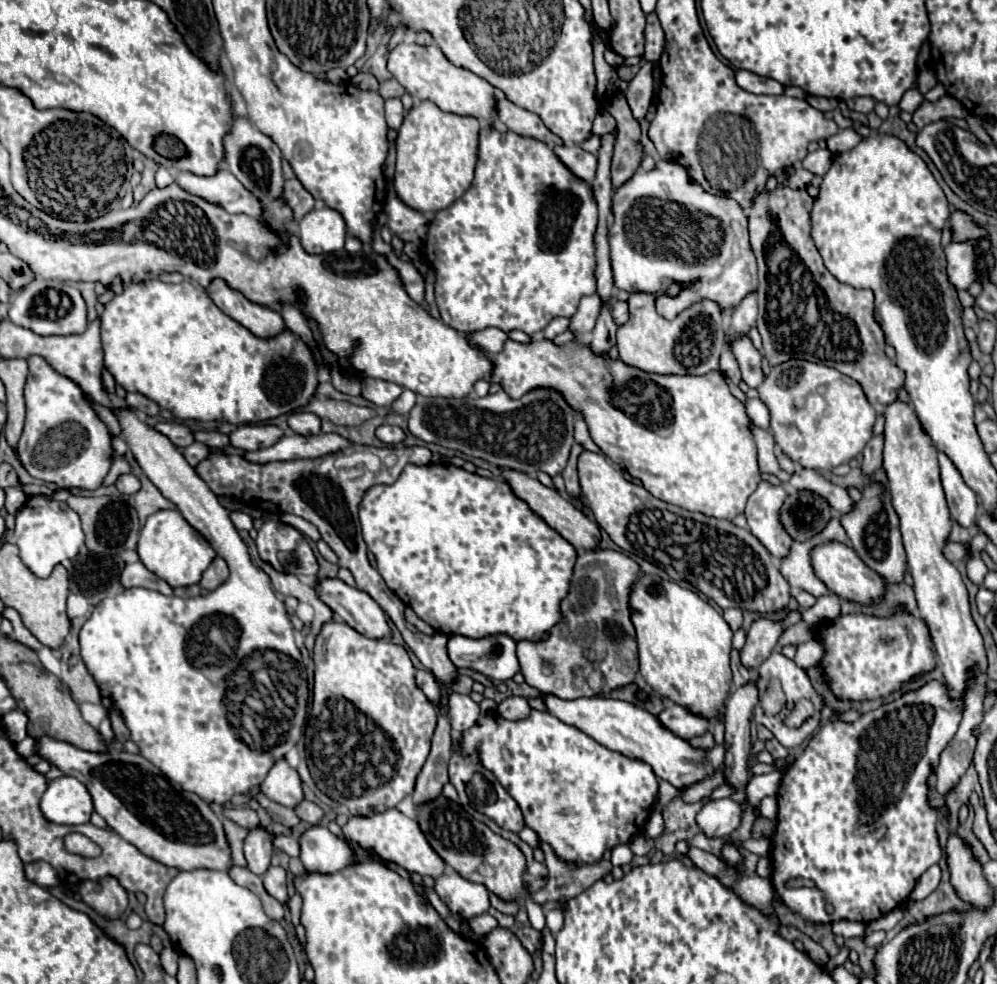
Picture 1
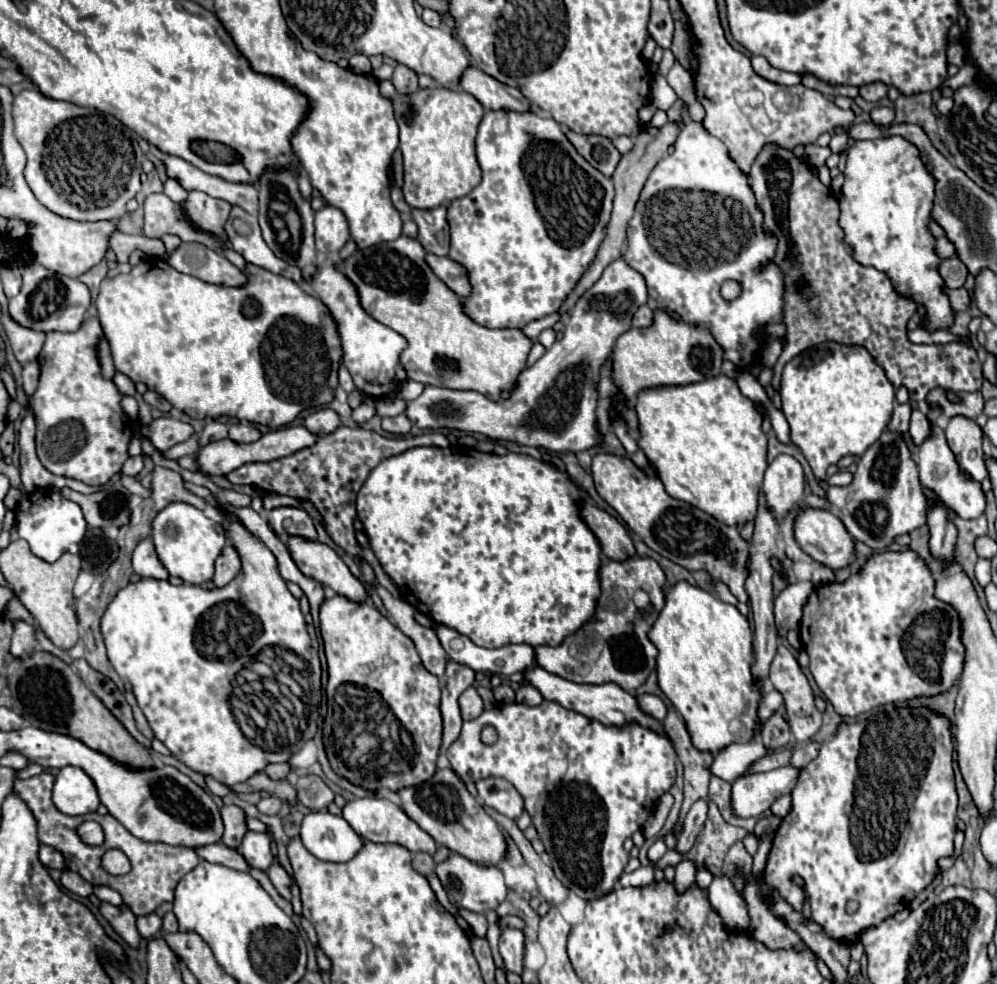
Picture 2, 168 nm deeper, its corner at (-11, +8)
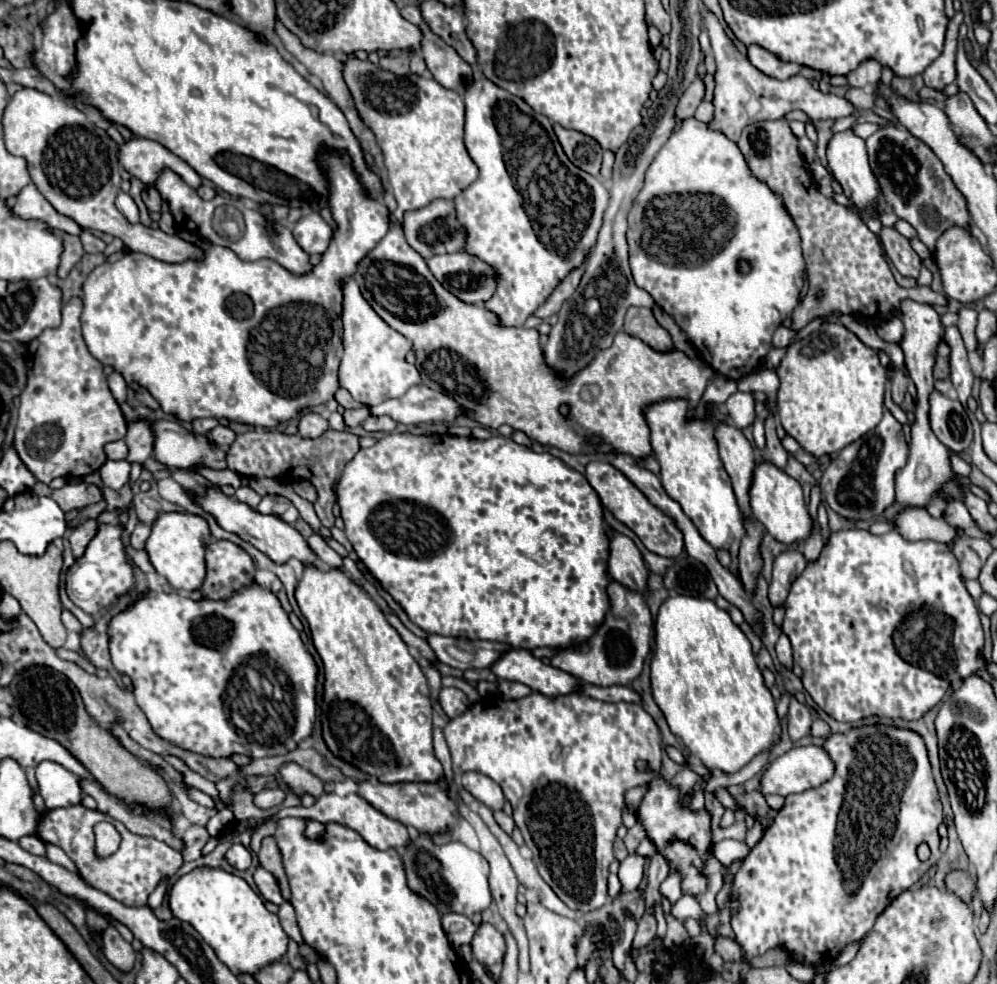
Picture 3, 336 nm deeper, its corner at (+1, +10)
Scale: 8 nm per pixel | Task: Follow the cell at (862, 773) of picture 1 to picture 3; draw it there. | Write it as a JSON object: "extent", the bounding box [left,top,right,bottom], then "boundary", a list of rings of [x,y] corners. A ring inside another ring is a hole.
{"extent":[731,724,943,966],"boundary":[[[875,724],[875,726],[853,728],[847,734],[831,734],[827,738],[827,742],[823,744],[823,748],[829,752],[829,756],[835,762],[833,778],[827,780],[825,784],[821,784],[819,788],[805,790],[801,794],[789,794],[787,796],[787,806],[783,806],[779,810],[779,814],[775,816],[773,824],[765,830],[765,834],[759,840],[759,844],[747,854],[741,870],[735,876],[735,884],[733,884],[733,894],[731,896],[739,898],[741,912],[731,918],[731,926],[735,930],[737,942],[745,950],[747,958],[753,958],[757,954],[765,954],[767,950],[781,946],[781,948],[785,948],[789,952],[791,960],[801,962],[805,966],[829,964],[831,960],[835,960],[841,954],[841,950],[849,942],[855,942],[855,940],[863,938],[871,930],[871,926],[875,924],[877,916],[893,902],[893,898],[897,898],[901,892],[909,890],[909,886],[915,884],[941,856],[937,826],[943,822],[943,810],[941,810],[939,794],[937,794],[937,788],[935,788],[935,780],[931,776],[931,764],[929,764],[929,758],[927,758],[927,748],[925,748],[923,738],[919,734],[915,734],[911,730],[901,730],[901,728]],[[921,842],[927,842],[929,848],[931,848],[931,856],[925,862],[921,862],[917,858],[917,852],[915,852]]]}

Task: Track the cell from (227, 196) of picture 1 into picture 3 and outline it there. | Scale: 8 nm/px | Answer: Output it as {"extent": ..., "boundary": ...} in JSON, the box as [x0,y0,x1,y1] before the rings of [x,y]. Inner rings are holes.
{"extent":[119,136,201,188],"boundary":[[[133,136],[131,140],[125,140],[119,146],[119,164],[131,176],[139,178],[143,184],[153,184],[163,168],[171,168],[189,186],[193,188],[201,186],[201,176],[187,162],[183,162],[173,152],[169,152],[159,142],[153,142],[147,138]]]}

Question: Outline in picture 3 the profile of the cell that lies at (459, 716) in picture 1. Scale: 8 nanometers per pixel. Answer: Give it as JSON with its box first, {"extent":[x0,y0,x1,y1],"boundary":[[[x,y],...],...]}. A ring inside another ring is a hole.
{"extent":[439,688,469,718],"boundary":[[[441,688],[439,692],[439,702],[441,702],[441,708],[443,712],[449,716],[449,718],[457,718],[459,714],[463,714],[469,706],[469,700],[467,700],[467,694],[459,688]]]}

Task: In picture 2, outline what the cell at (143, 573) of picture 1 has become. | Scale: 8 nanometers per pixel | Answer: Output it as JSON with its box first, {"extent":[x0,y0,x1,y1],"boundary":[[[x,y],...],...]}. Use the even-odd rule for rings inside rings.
{"extent":[133,538,169,580],"boundary":[[[145,538],[137,544],[137,548],[133,552],[133,572],[143,578],[157,578],[157,580],[169,578],[169,572],[157,558],[151,538]]]}

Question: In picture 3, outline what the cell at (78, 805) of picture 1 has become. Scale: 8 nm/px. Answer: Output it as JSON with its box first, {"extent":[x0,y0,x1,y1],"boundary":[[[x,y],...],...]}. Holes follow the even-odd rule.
{"extent":[35,760,83,810],"boundary":[[[45,760],[37,766],[35,776],[37,776],[39,794],[49,810],[67,808],[81,802],[83,792],[79,786],[79,778],[75,778],[75,774],[71,774],[61,764]]]}

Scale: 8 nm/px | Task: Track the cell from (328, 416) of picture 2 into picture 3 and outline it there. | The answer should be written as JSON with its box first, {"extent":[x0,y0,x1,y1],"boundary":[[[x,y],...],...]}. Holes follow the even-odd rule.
{"extent":[299,414,329,438],"boundary":[[[305,414],[301,420],[299,420],[299,434],[303,438],[317,438],[321,436],[325,430],[329,428],[327,420],[319,414]]]}

